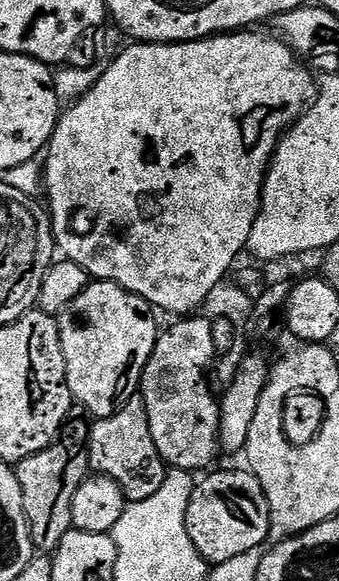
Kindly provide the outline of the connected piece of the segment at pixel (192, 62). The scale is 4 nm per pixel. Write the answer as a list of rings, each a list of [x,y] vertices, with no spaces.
[[[233,31],[206,37],[202,41],[183,43],[129,44],[129,49],[116,62],[112,61],[107,66],[101,78],[93,83],[92,89],[61,112],[43,158],[43,192],[46,195],[48,193],[46,209],[52,222],[52,238],[56,240],[56,248],[63,260],[73,261],[82,267],[88,272],[89,278],[112,281],[128,293],[146,299],[153,310],[165,309],[168,313],[180,313],[176,315],[188,315],[199,310],[211,289],[233,272],[237,264],[235,261],[248,248],[250,231],[260,210],[264,177],[268,174],[268,165],[272,162],[276,147],[285,132],[305,112],[314,93],[313,74],[292,49],[271,35],[263,37],[256,32],[260,31]]]

